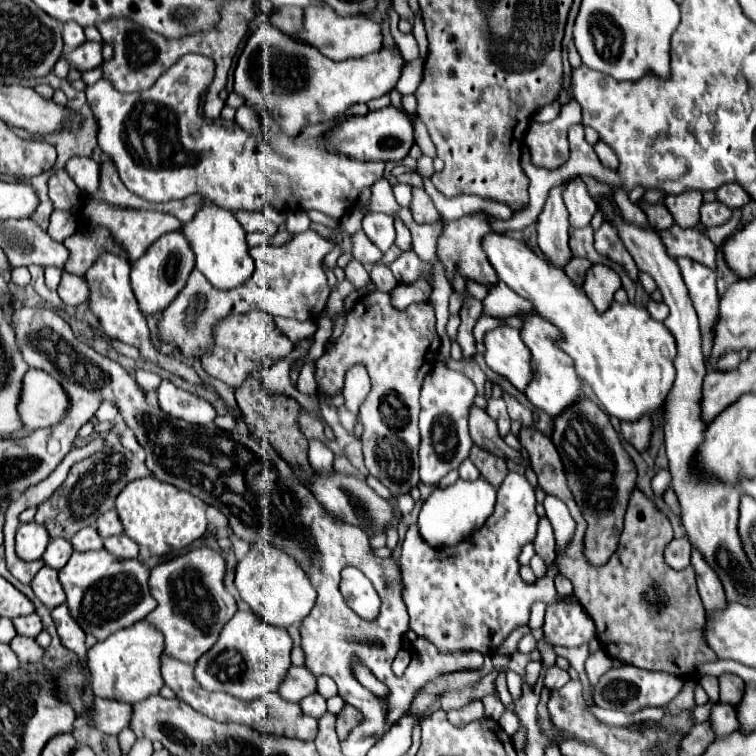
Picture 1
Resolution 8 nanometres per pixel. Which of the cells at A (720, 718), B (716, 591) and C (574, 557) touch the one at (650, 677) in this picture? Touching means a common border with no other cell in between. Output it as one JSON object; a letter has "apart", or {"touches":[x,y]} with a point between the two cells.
{"A":"apart","B":"apart","C":{"touches":[655,670]}}

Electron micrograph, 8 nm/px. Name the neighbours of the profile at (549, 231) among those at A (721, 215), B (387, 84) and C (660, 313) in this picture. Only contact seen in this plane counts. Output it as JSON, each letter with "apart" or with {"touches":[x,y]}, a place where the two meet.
{"A":"apart","B":"apart","C":"apart"}

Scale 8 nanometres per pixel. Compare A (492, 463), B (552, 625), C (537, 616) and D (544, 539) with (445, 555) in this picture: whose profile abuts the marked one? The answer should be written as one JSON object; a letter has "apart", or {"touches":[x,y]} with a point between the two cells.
{"A":{"touches":[503,480]},"B":{"touches":[562,602]},"C":{"touches":[531,607]},"D":{"touches":[536,530]}}

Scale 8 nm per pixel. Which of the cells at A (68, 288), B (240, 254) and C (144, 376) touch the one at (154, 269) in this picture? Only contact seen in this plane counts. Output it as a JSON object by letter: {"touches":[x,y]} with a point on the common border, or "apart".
{"A":"apart","B":{"touches":[190,245]},"C":"apart"}

